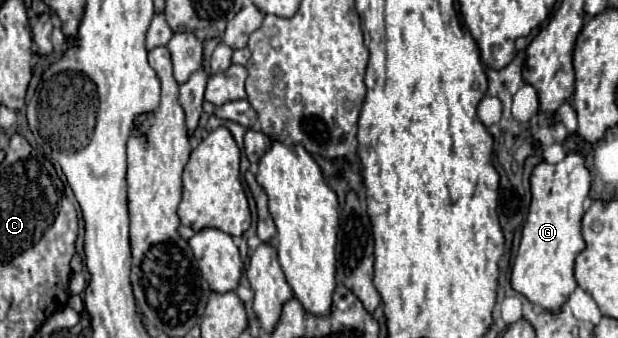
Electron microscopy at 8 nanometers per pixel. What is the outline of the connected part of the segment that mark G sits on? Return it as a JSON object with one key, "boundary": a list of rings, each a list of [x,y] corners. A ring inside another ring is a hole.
{"boundary":[[[570,153],[558,165],[540,163],[532,171],[530,187],[532,203],[524,223],[520,249],[512,265],[512,289],[548,313],[560,313],[562,305],[576,291],[574,259],[586,247],[580,223],[584,199],[590,191],[590,173],[584,167],[584,159],[578,153]]]}

